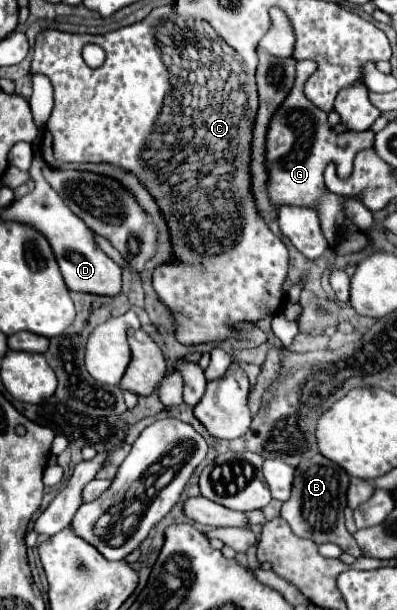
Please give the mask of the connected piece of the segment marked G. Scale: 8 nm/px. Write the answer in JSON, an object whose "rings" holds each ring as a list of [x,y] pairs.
{"rings":[[[299,61],[295,83],[285,97],[285,101],[273,113],[269,127],[267,127],[267,141],[265,141],[265,167],[267,167],[267,195],[271,205],[295,205],[295,207],[311,207],[319,213],[321,229],[325,239],[335,245],[341,233],[341,225],[345,219],[345,201],[349,197],[331,193],[325,187],[323,171],[329,161],[335,165],[342,165],[345,173],[352,172],[355,156],[363,149],[373,145],[373,131],[363,133],[333,133],[327,125],[327,113],[311,105],[303,95],[303,83],[307,77],[317,69],[317,61]]]}

